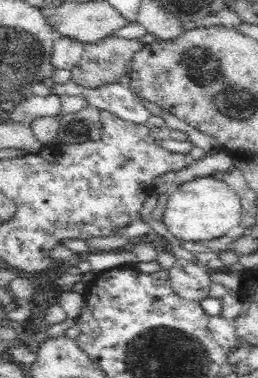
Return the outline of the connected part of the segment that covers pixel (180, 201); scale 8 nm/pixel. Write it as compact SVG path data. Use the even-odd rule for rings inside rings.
M196 177L192 181L173 187L164 207L164 219L168 231L182 242L206 242L226 236L232 227L241 222L241 197L224 180Z

